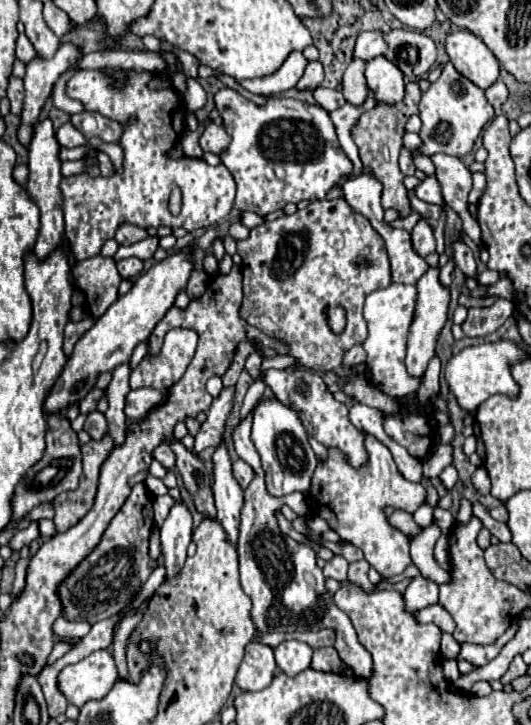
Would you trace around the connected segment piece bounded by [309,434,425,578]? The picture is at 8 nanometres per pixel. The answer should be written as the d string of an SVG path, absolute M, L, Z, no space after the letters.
M373 434L365 436L367 462L361 468L353 468L345 454L339 448L329 448L325 460L319 458L319 464L313 472L313 484L309 488L311 510L315 516L323 518L331 530L335 530L341 540L363 550L365 560L381 574L395 576L401 574L409 564L409 536L393 528L389 516L385 514L387 506L417 510L425 502L425 488L421 484L409 482L393 462L389 448L379 442Z

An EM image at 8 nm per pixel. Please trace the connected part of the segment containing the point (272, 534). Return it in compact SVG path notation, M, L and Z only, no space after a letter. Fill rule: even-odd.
M251 414L247 416L245 422L241 422L235 430L233 430L233 442L235 442L235 452L239 454L241 460L245 460L253 472L255 472L255 478L251 480L251 484L247 486L245 490L245 504L241 508L241 524L239 524L239 544L237 544L237 550L239 550L239 572L241 572L241 586L245 590L245 594L251 598L253 602L253 608L251 608L251 616L253 616L253 622L257 626L259 632L267 632L267 630L275 630L275 632L305 632L305 630L321 630L321 628L331 628L335 630L337 634L337 642L335 642L335 648L341 656L341 660L351 666L355 670L355 676L361 676L361 678L367 678L371 674L371 656L369 652L357 642L357 634L349 622L349 616L345 612L341 612L333 600L333 592L329 592L325 588L325 576L323 576L323 570L315 564L315 558L317 554L309 548L309 546L303 546L299 542L295 542L293 538L285 536L281 530L279 530L279 522L277 522L277 512L281 512L281 508L285 504L297 504L297 502L303 502L307 500L305 494L301 492L295 492L295 494L289 494L289 496L269 496L269 492L265 492L265 472L261 472L261 456L257 456L257 448L249 436L251 432Z

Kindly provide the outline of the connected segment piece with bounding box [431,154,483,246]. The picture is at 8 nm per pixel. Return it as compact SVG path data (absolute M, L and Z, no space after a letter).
M437 154L431 156L437 172L437 180L441 184L441 192L443 192L443 200L445 204L455 210L463 222L463 232L477 244L481 246L481 232L479 232L479 224L477 220L471 216L469 212L469 192L473 188L473 180L471 180L471 172L467 170L467 166L455 158L455 156L445 156L445 154Z

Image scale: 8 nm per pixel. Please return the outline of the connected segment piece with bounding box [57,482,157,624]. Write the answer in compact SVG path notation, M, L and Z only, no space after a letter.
M141 482L133 486L127 502L121 506L121 510L115 514L115 518L103 532L103 538L97 544L97 548L81 564L77 564L77 568L65 578L65 584L57 588L57 596L61 596L63 618L67 620L85 618L89 624L95 624L97 620L115 616L131 600L131 596L141 588L141 584L149 578L149 574L157 566L157 562L151 560L147 554L151 528L153 528L151 494Z

